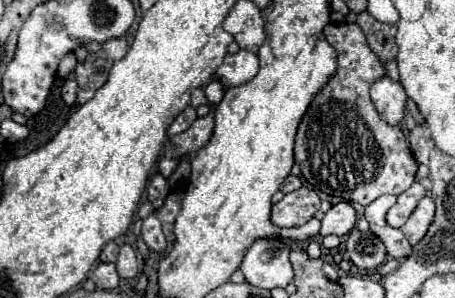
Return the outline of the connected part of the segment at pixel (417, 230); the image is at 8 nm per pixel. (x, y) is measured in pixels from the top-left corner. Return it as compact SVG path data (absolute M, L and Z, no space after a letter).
M424 196L418 202L418 206L414 208L414 212L410 214L408 222L400 228L412 246L422 240L422 236L426 234L432 218L434 218L434 202L432 202L432 198Z

